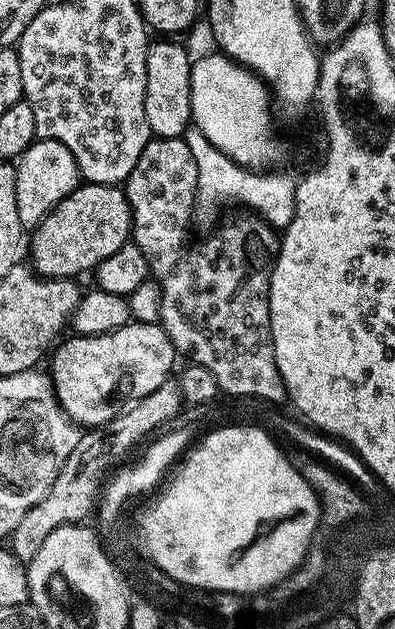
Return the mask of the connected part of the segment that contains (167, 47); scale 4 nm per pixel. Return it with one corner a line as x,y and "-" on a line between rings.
158,38
148,50
148,74
144,94
144,114
155,137
181,137
191,127
190,118
190,65
189,56
174,38

